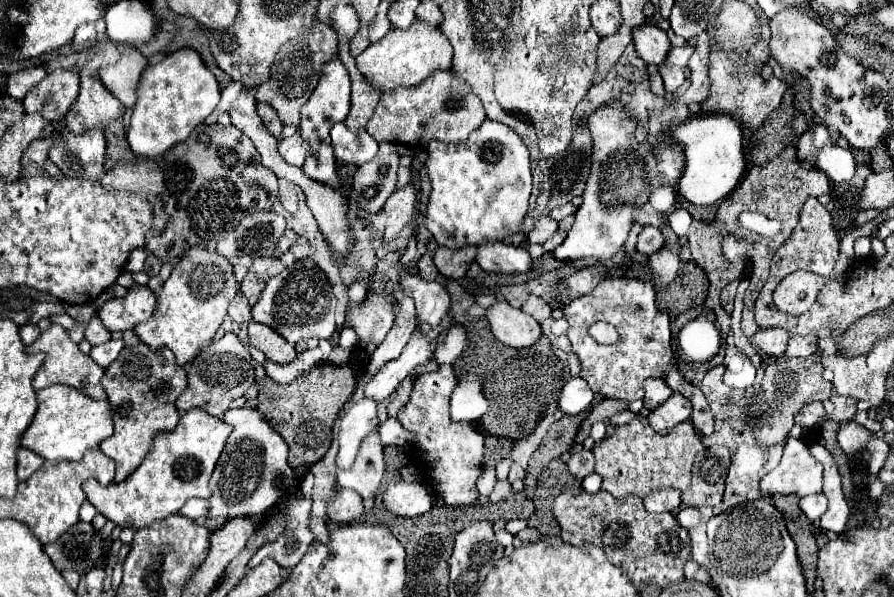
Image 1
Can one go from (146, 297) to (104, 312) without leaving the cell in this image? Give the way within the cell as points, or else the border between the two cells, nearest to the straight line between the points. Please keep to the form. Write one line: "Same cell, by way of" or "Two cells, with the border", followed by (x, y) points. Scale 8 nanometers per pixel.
Same cell, by way of (139, 304), (137, 317), (127, 322), (118, 322)

